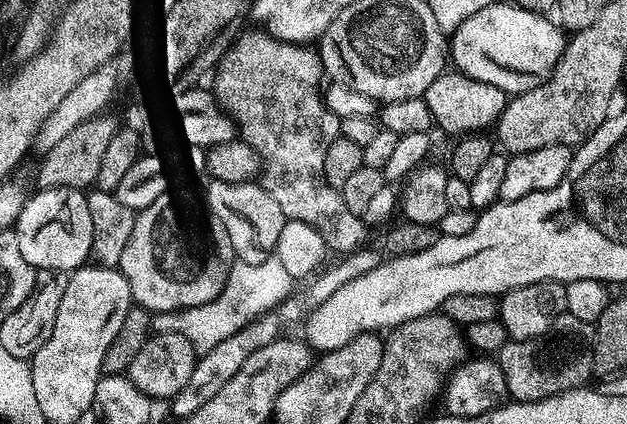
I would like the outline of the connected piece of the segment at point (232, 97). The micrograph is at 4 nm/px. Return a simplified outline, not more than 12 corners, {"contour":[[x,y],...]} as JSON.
{"contour":[[241,32],[214,96],[333,254],[370,229],[324,177],[340,118],[315,48]]}

